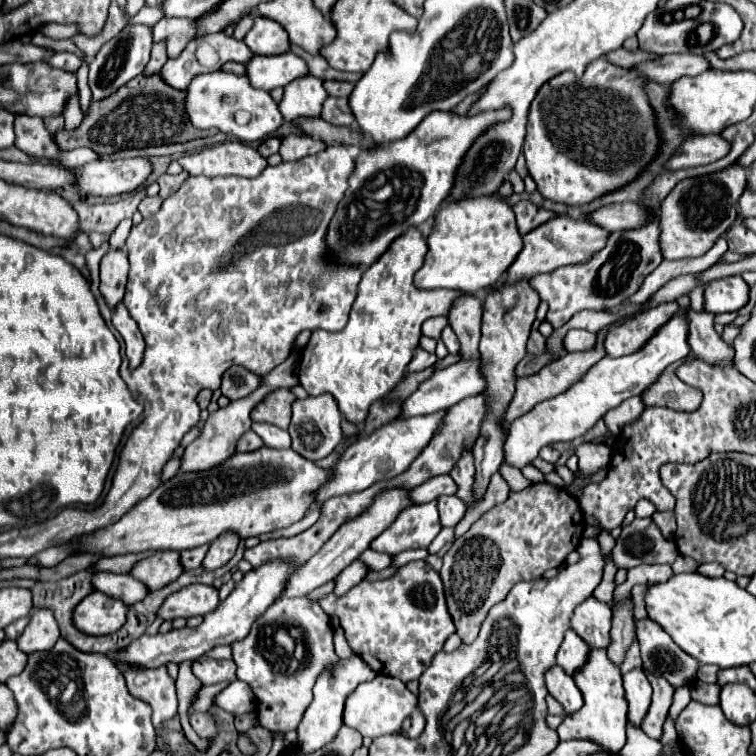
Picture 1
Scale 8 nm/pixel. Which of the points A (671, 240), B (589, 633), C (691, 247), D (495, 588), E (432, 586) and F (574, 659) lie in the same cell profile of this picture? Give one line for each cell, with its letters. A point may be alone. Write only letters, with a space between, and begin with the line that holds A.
A C
B
D
E
F

